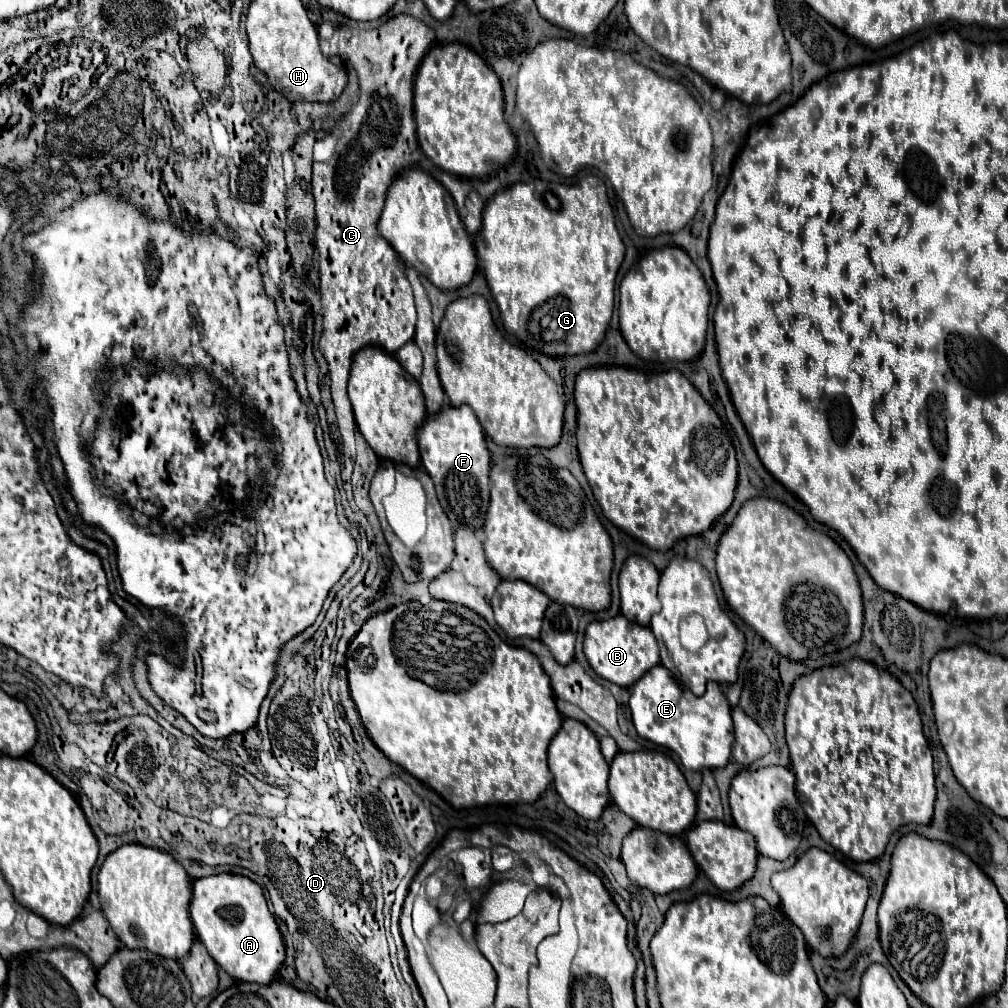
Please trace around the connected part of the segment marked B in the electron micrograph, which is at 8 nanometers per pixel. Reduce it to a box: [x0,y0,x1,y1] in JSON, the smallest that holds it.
[583,614,659,688]

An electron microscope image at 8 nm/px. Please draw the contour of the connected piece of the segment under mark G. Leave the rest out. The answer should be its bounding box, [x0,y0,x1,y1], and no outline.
[473,174,625,356]

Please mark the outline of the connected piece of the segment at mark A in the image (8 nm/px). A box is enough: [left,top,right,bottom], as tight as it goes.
[189,874,285,984]

